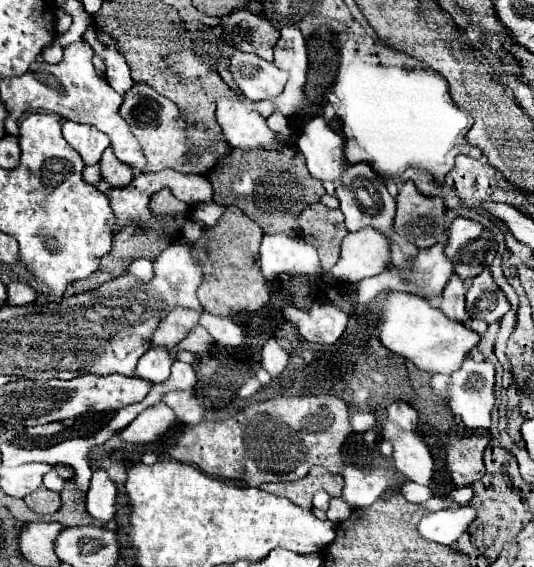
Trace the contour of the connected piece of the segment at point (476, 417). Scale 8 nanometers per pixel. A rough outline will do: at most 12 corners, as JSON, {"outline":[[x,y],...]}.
{"outline":[[466,359],[448,405],[468,429],[490,429],[494,365]]}

